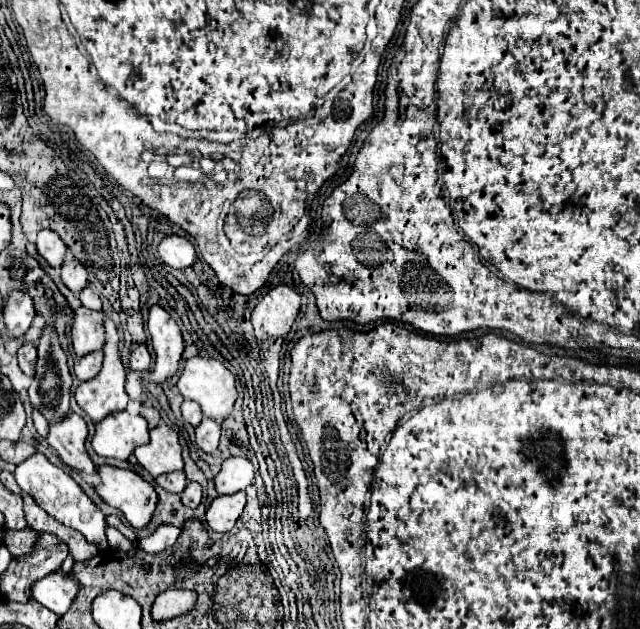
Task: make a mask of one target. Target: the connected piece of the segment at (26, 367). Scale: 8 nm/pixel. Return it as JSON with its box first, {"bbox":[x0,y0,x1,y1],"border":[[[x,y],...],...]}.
{"bbox":[17,342,37,376],"border":[[[23,342],[19,352],[17,352],[17,358],[19,358],[19,368],[23,370],[23,374],[33,376],[35,374],[35,362],[37,362],[37,348],[31,342]]]}

